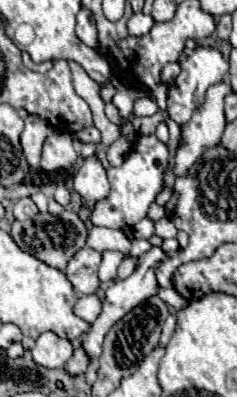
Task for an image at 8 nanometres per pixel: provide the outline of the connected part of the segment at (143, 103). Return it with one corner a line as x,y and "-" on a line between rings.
142,97
134,103
134,115
136,117
144,117
144,115
154,115
158,111
158,107
152,103
150,97

